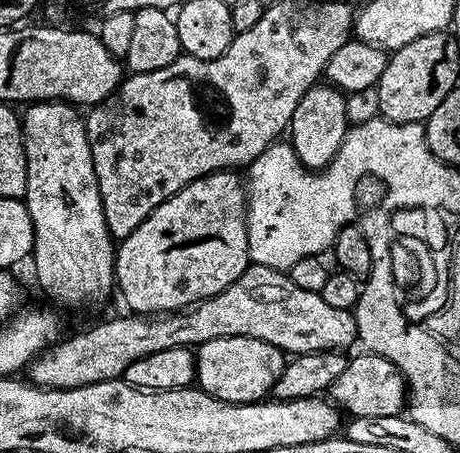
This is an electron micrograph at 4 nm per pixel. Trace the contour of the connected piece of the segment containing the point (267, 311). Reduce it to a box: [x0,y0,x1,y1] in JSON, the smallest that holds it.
[26,264,357,389]

